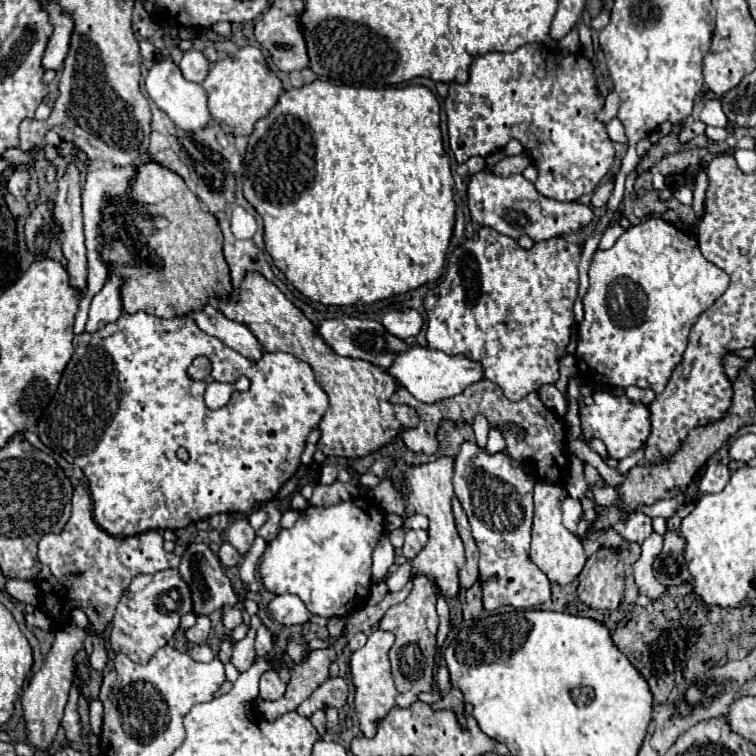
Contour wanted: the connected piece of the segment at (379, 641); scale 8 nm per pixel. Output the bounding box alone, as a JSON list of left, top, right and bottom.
[349,629,397,737]

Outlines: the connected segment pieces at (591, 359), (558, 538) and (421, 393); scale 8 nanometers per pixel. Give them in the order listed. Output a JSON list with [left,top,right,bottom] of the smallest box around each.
[[577,219,729,393],[531,481,585,585],[387,347,483,403]]

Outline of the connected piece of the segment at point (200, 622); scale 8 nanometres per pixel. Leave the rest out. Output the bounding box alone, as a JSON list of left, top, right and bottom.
[185,616,211,643]

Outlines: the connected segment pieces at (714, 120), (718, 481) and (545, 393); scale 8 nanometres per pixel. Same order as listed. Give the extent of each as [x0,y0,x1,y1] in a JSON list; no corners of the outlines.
[[701,99,727,127],[699,463,731,493],[539,385,567,417]]

